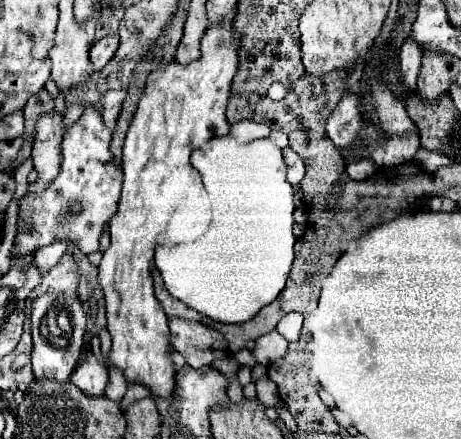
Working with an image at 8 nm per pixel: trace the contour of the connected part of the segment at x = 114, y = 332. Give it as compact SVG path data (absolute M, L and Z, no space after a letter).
M224 20L220 24L214 24L208 28L208 32L204 34L202 38L202 56L200 60L196 62L190 62L188 66L180 66L178 62L170 62L170 64L164 64L164 66L158 66L150 78L148 78L148 84L146 84L146 90L140 98L140 106L136 110L136 116L130 124L130 130L126 134L126 142L124 142L124 156L122 156L122 196L120 196L120 202L118 202L118 212L116 216L110 220L110 248L104 252L102 256L102 262L100 262L100 274L98 274L98 282L100 282L100 288L104 292L104 302L106 302L106 318L108 318L108 332L112 336L112 348L110 348L110 362L112 366L116 366L118 370L122 370L124 378L128 384L142 384L150 390L152 396L160 396L160 398L172 398L174 390L176 390L176 368L174 368L174 362L170 358L170 330L168 330L168 318L160 306L160 302L156 300L154 296L154 290L152 290L152 266L154 266L154 248L156 246L172 246L172 244L178 244L180 242L186 242L186 240L194 240L198 238L200 234L204 234L206 226L209 226L211 217L210 208L206 204L206 192L204 192L204 186L202 186L202 180L200 180L200 174L196 168L192 168L190 164L190 154L194 150L194 140L204 140L204 144L210 140L210 138L216 138L216 136L226 136L230 132L230 124L224 116L226 112L226 100L228 100L228 92L230 92L230 84L232 84L232 78L238 70L238 38L234 38L232 34L232 22L230 20Z

